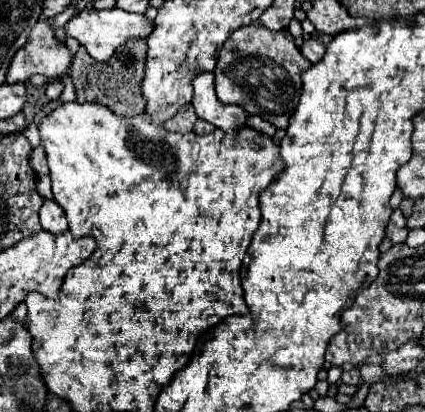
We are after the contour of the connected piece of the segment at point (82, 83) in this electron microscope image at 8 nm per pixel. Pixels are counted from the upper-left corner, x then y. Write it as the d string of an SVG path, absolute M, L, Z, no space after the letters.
M132 41L126 47L118 49L112 59L106 63L94 61L82 47L74 55L74 63L70 67L70 77L76 89L76 101L96 101L106 105L120 117L134 117L144 111L144 99L140 95L140 83L144 77L146 63L146 41Z

